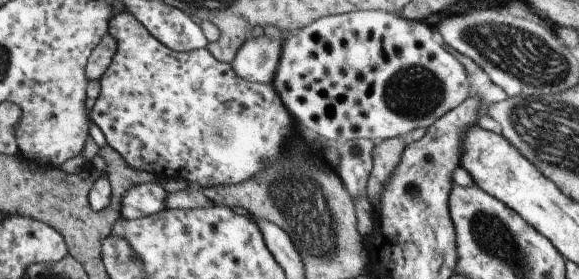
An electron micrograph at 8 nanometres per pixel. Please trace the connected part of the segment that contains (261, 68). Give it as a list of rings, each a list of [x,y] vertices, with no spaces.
[[[264,34],[249,36],[232,58],[232,71],[244,81],[272,83],[280,57],[282,38],[273,39]]]

